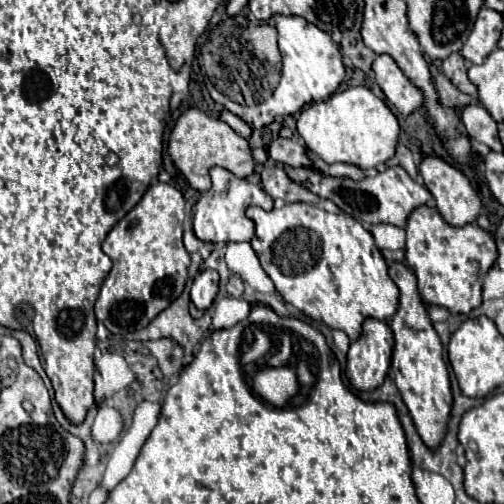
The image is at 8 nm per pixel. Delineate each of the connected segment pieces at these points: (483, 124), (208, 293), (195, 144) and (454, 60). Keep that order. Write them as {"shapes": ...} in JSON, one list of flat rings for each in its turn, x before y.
{"shapes":[[[469,104,461,108,459,118,471,138,483,142,495,152,503,152,503,146,497,134,497,122,491,118,491,114,481,104]],[[203,270,195,276,193,286,191,286,191,302,199,310,207,310,219,290,219,274,215,270]],[[189,108,187,112,183,112,169,136,167,142,167,154,171,158,171,162,175,164,175,168,185,176,185,180,189,182,191,188,205,192,211,186,209,180,209,170,213,166,221,166,227,168,229,172,233,172,239,178,245,178,253,172,255,168,255,160,251,156,251,148,249,142,245,138,241,138,229,124,225,124,219,118,209,118,205,112,197,110,197,108]],[[457,52,457,54,451,54,449,58,443,60,443,74,453,82,453,86,457,90,461,90,463,94,469,94,473,98,477,98,477,86,469,80,467,76,467,64,463,60,463,56]]]}

